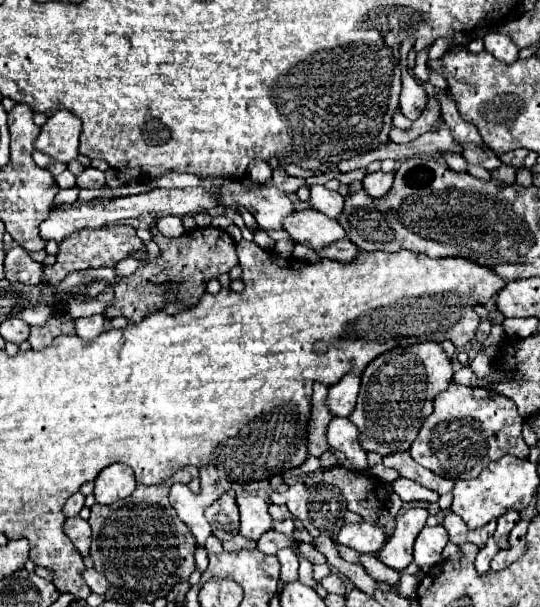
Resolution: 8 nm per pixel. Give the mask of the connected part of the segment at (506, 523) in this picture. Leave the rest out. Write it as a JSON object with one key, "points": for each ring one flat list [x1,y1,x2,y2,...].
{"points":[[507,512,505,516,501,516,501,518,497,520,495,540,497,540,497,544,499,544,501,550,507,550,507,548,509,548,507,538,509,538,509,532,513,530,513,526,515,526,517,522,519,522,519,514,517,514,517,512]]}

